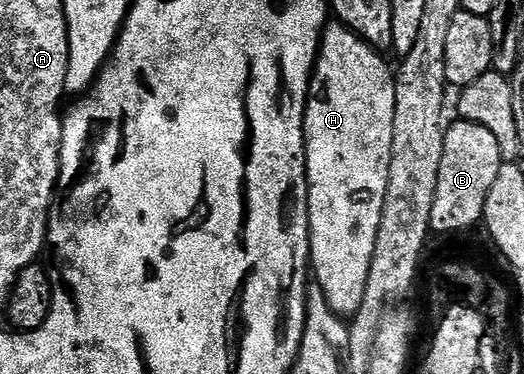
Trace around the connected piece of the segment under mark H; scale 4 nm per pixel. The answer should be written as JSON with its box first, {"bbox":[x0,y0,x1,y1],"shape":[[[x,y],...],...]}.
{"bbox":[306,20,396,316],"shape":[[[334,20],[327,25],[322,34],[322,46],[318,49],[318,63],[314,65],[314,74],[310,77],[310,95],[306,101],[306,179],[310,195],[310,266],[312,278],[316,281],[317,289],[328,300],[328,308],[339,316],[353,316],[364,304],[364,292],[368,288],[368,268],[372,264],[372,252],[376,248],[376,236],[380,228],[380,216],[384,212],[384,196],[388,188],[388,172],[392,160],[392,128],[394,127],[394,109],[396,108],[396,92],[394,91],[395,75],[386,67],[386,62],[381,53],[373,46],[368,45],[356,32],[352,32],[341,22]]]}

